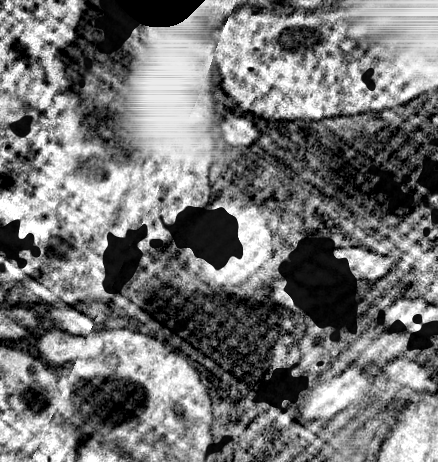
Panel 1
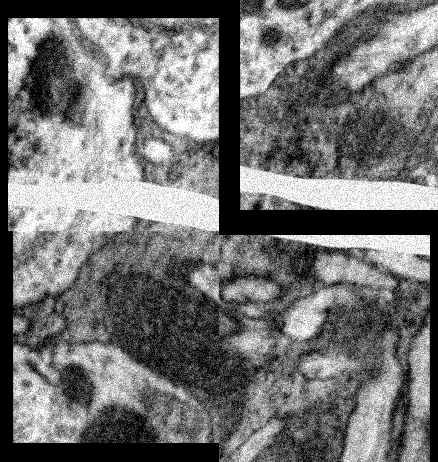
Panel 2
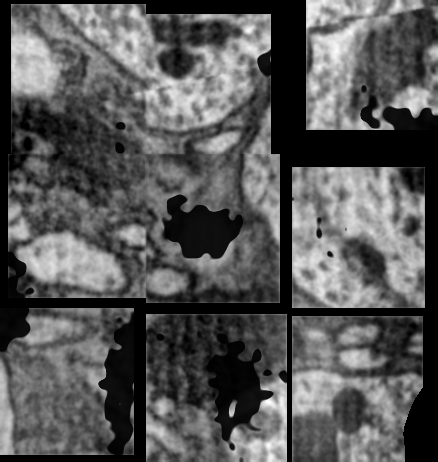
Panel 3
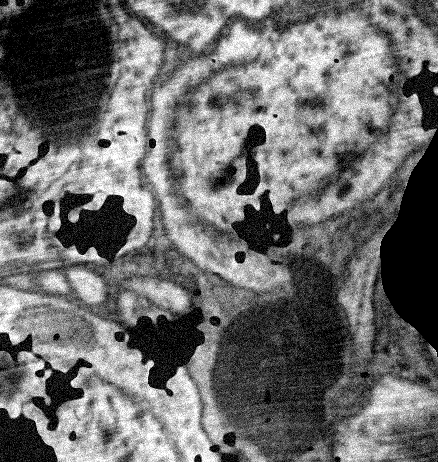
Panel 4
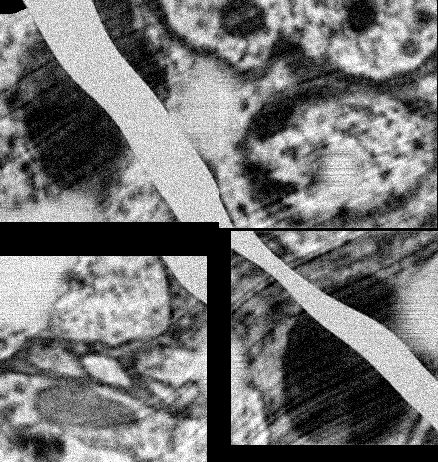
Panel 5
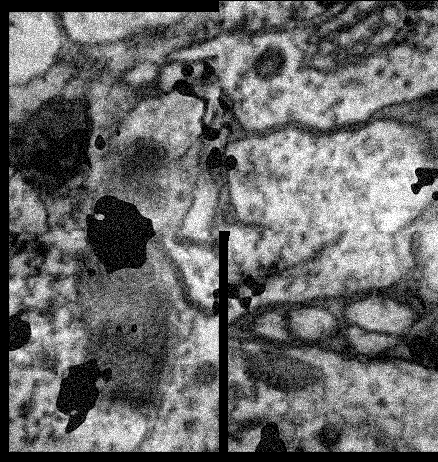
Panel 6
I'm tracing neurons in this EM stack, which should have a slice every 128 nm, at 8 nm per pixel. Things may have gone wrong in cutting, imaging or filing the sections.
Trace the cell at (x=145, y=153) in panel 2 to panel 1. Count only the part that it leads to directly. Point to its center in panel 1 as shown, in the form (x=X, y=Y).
(x=242, y=132)

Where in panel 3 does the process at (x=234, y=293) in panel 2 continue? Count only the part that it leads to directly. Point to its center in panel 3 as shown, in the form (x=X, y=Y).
(x=137, y=236)

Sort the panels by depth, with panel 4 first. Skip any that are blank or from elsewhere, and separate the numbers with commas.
4, 5, 6, 1, 3, 2

